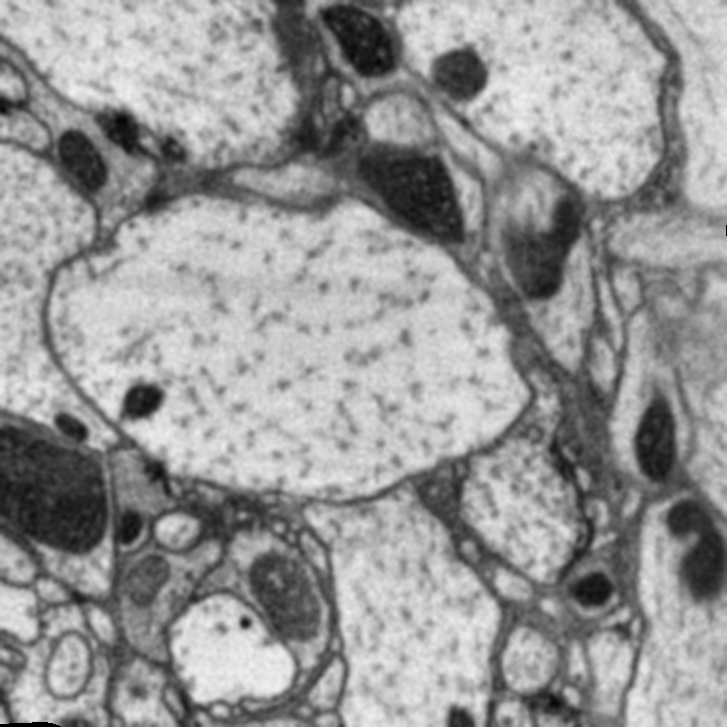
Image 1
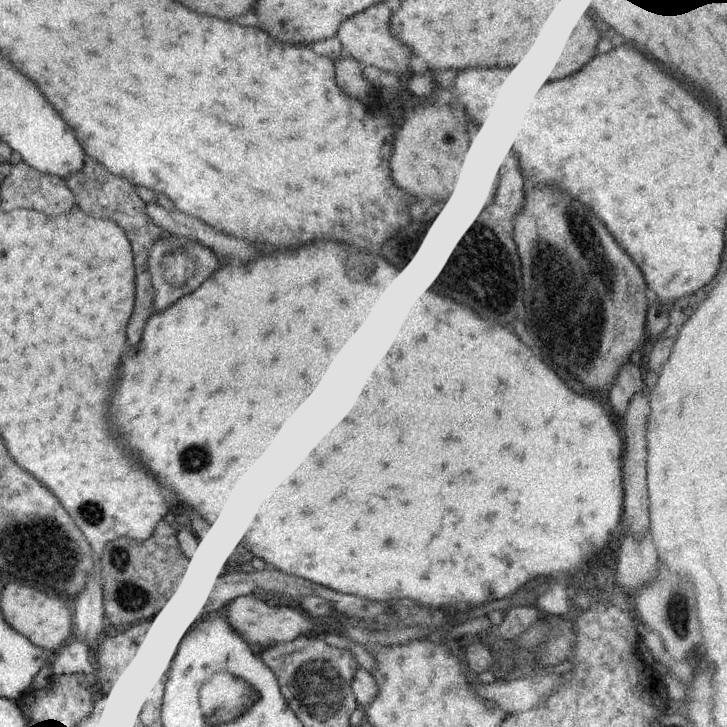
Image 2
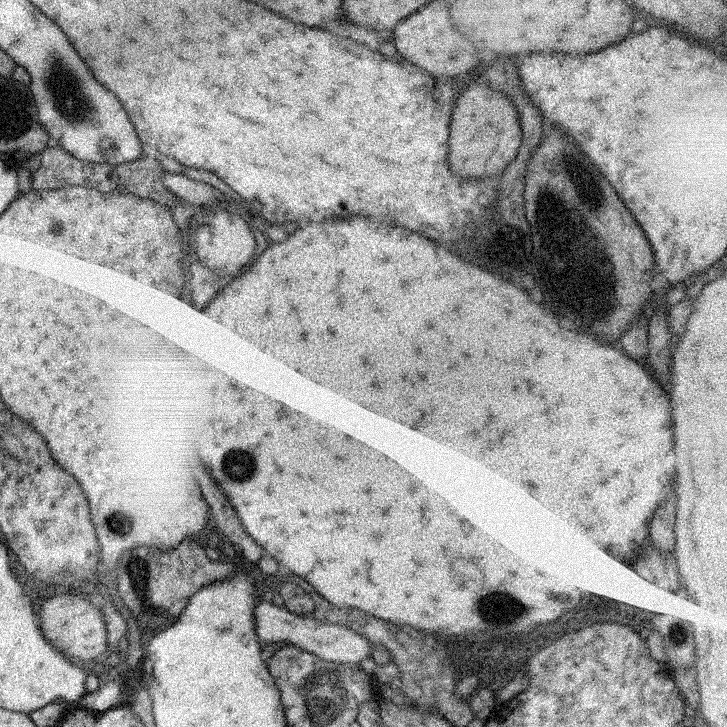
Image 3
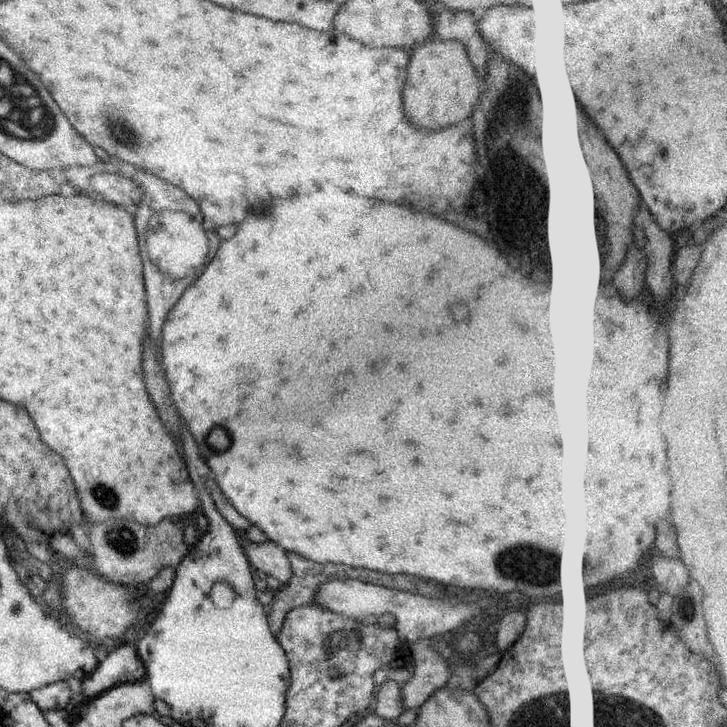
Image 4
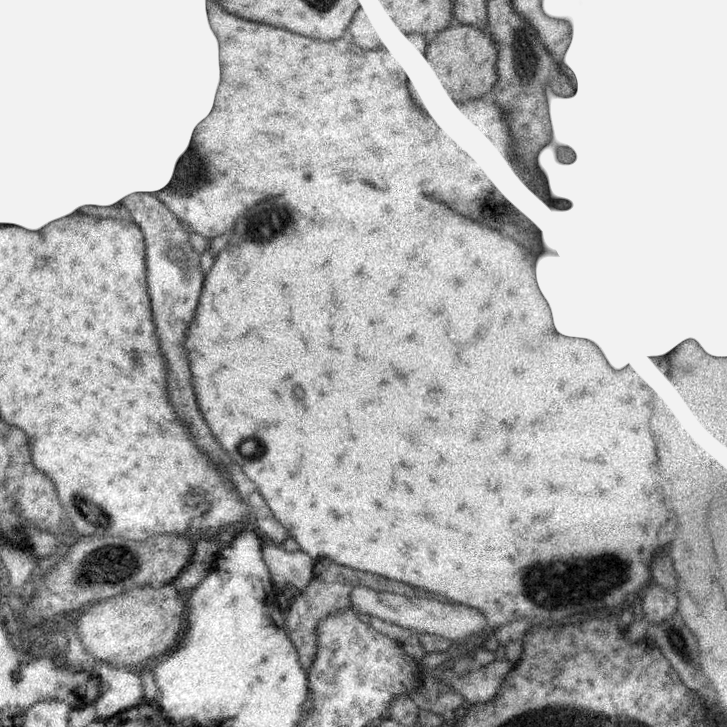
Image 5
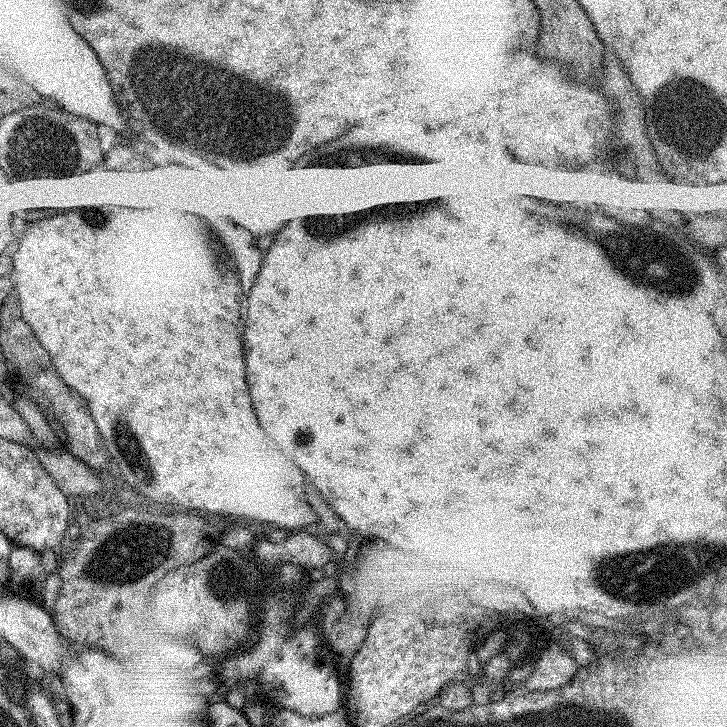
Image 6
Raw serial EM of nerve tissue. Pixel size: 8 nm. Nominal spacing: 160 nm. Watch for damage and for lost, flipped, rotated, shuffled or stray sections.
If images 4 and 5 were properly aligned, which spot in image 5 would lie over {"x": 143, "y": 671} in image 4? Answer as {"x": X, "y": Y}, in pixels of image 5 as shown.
{"x": 144, "y": 700}

